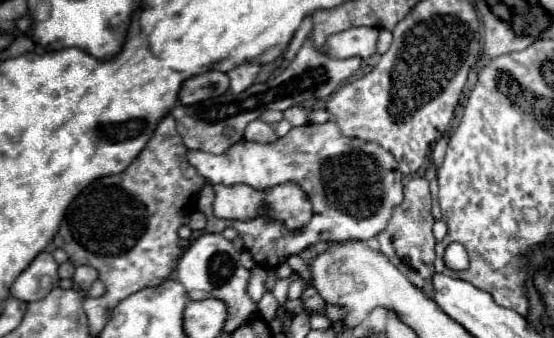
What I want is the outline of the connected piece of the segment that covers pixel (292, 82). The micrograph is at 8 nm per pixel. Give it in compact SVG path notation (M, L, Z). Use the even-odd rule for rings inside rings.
M311 36L303 42L301 50L297 52L295 60L279 72L275 78L269 78L263 84L253 84L241 94L231 94L225 92L223 96L209 98L199 104L177 104L171 114L177 120L177 130L185 142L187 148L191 150L203 150L211 154L223 154L229 150L233 144L243 140L245 128L251 120L259 118L263 110L287 110L291 106L301 106L307 102L315 102L317 98L327 98L331 96L343 80L347 80L361 64L361 58L347 58L347 60L337 60L329 58L313 48Z

